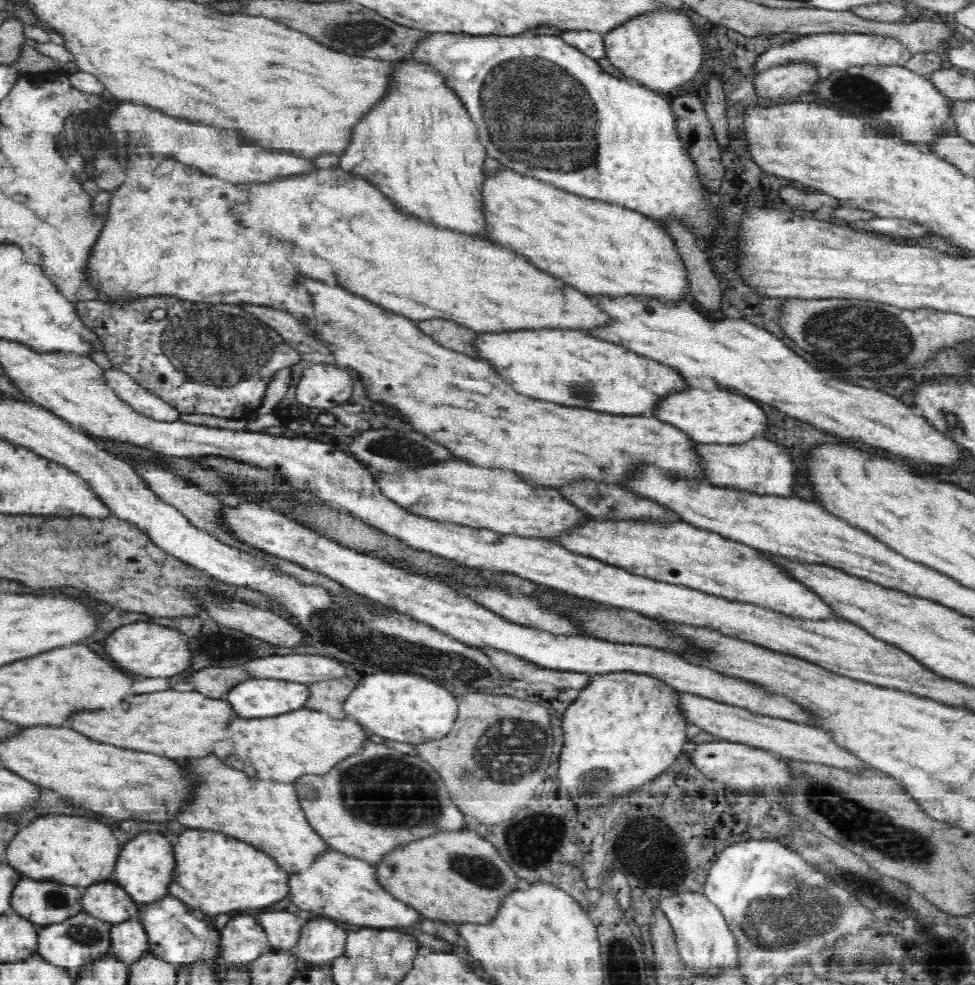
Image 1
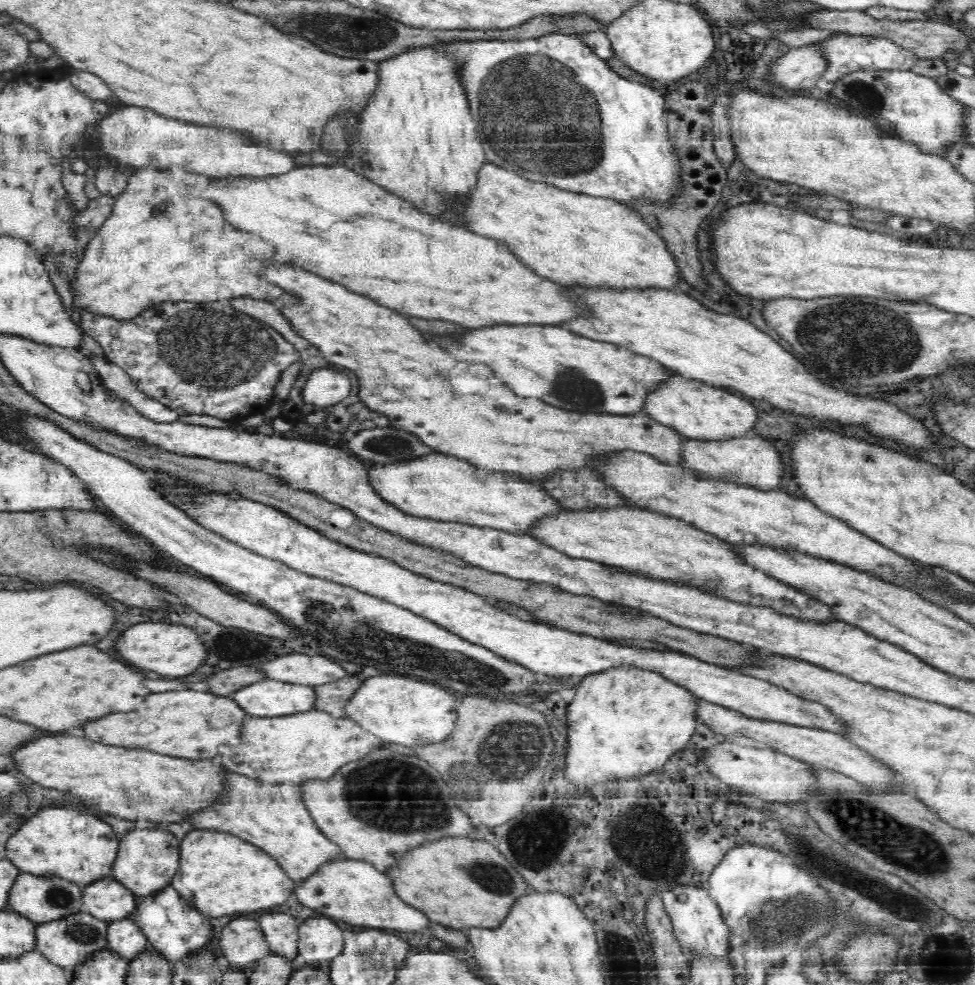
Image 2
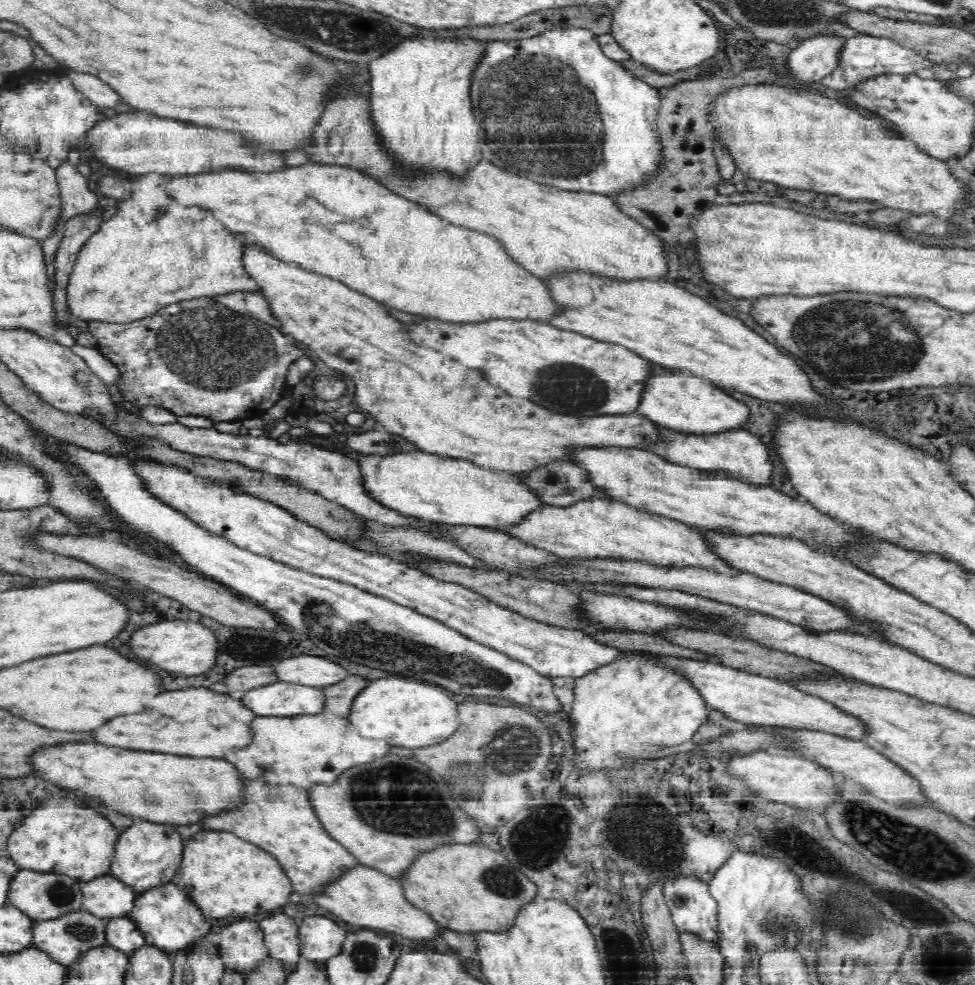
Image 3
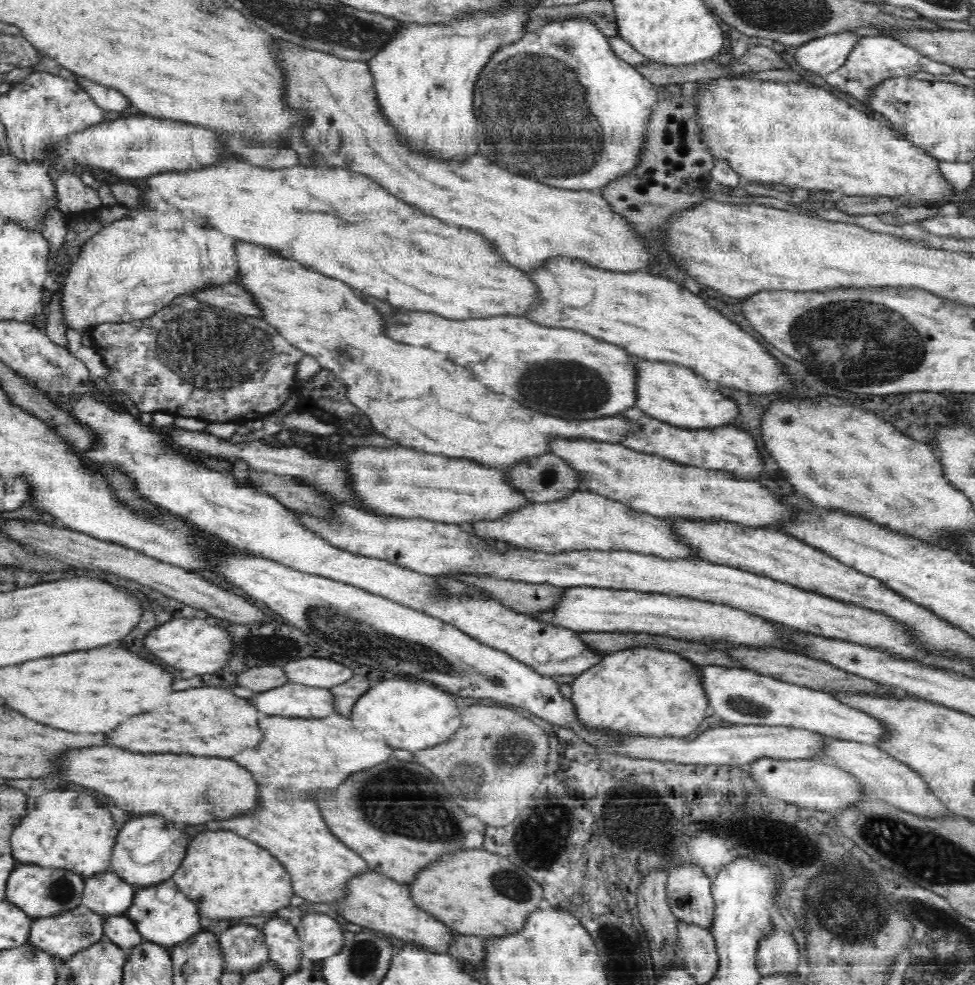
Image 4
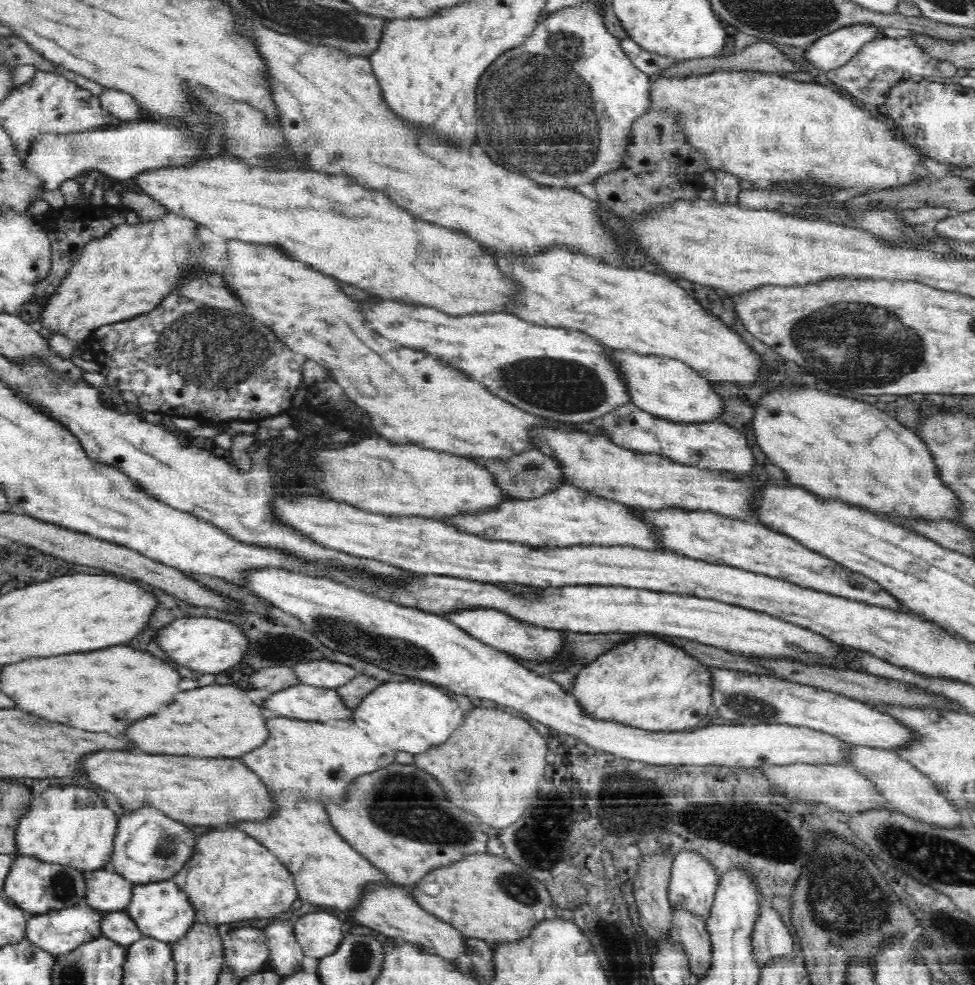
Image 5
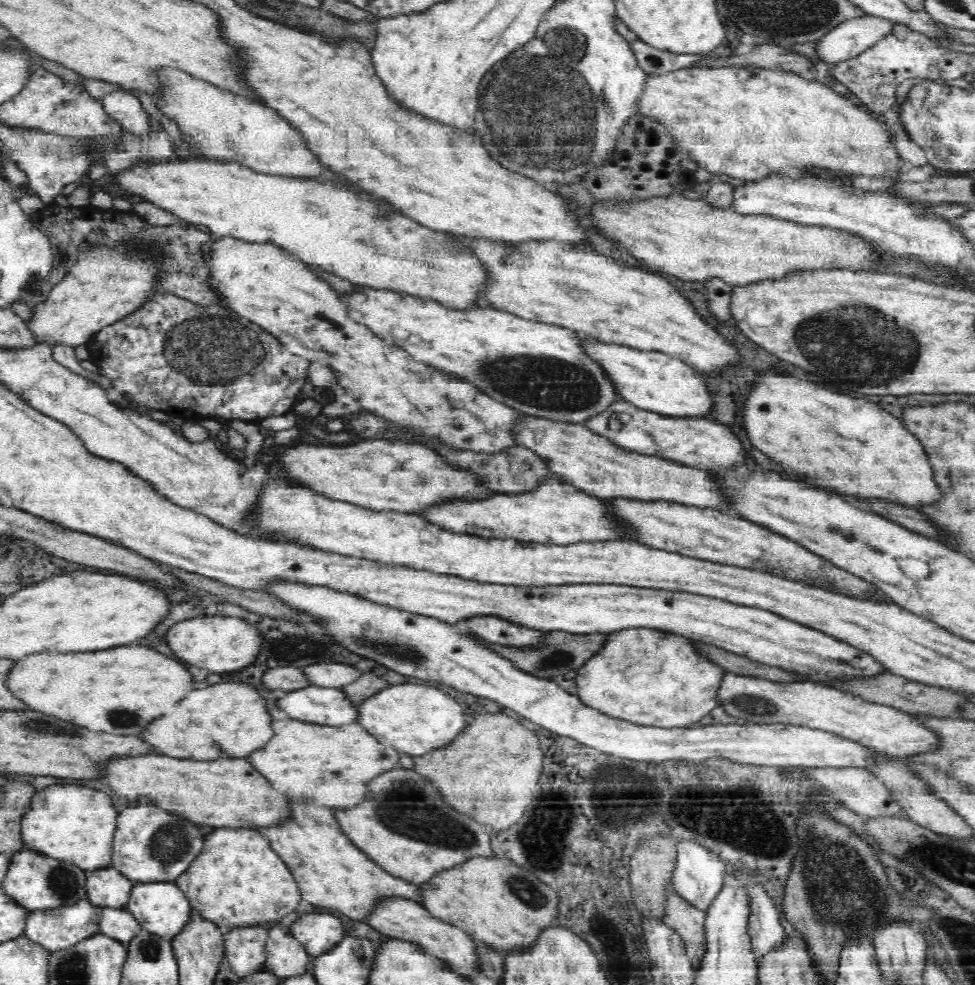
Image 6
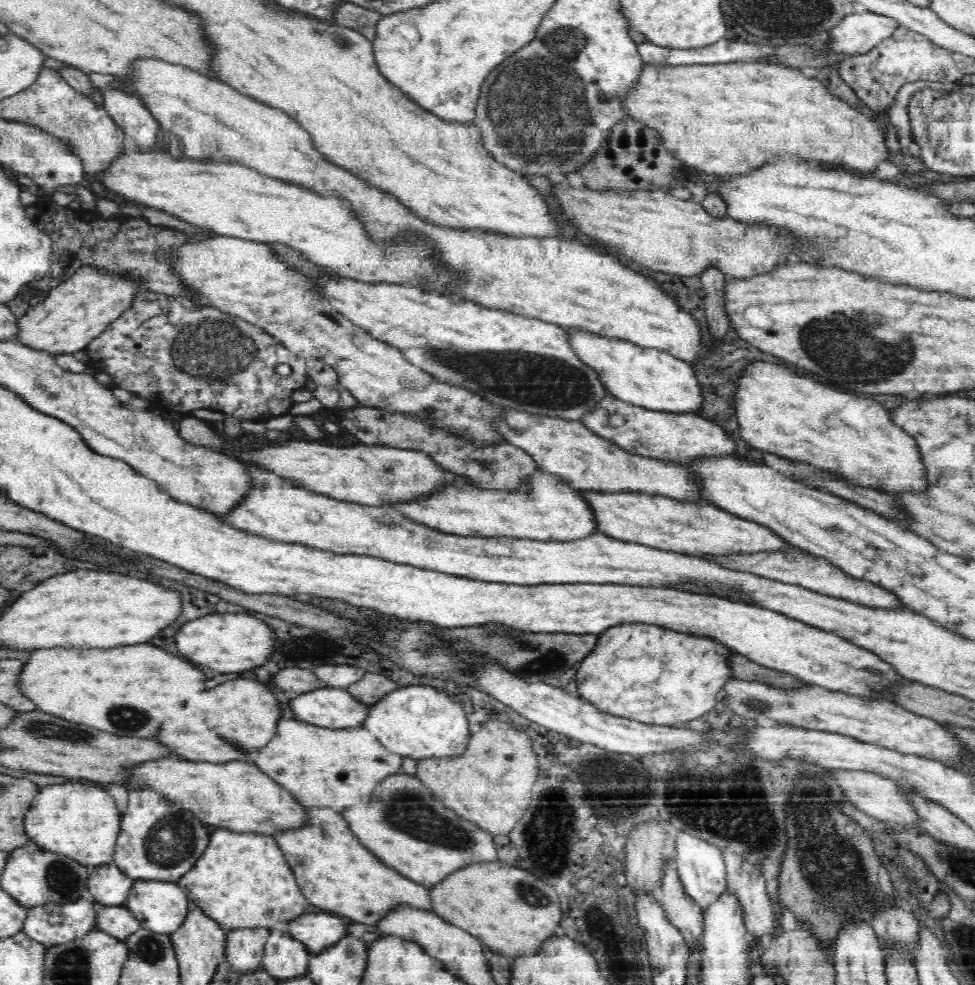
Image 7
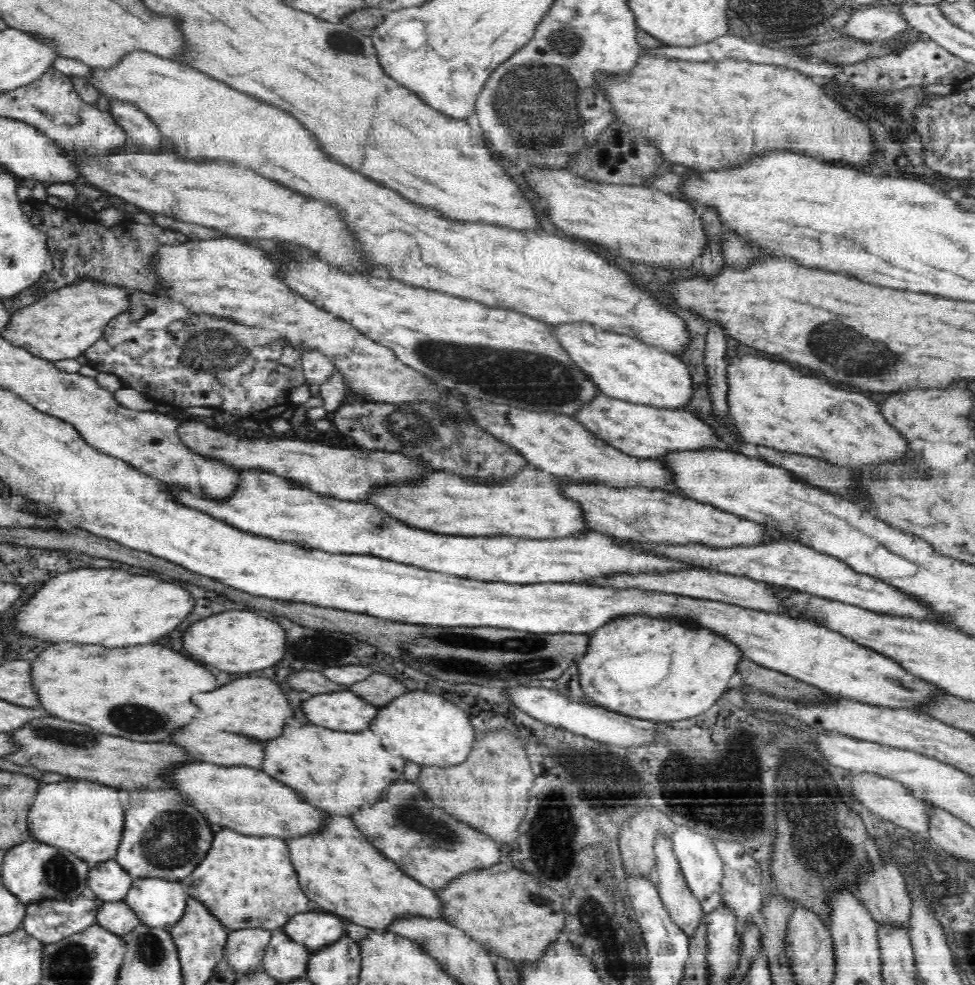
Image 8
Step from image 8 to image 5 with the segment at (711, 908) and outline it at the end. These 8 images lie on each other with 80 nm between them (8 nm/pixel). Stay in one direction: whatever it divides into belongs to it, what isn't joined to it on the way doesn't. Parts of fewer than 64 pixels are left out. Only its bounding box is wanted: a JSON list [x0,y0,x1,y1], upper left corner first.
[669,848,721,918]

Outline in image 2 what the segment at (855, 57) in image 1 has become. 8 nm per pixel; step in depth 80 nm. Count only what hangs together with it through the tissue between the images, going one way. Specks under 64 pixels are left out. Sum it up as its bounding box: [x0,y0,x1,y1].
[822,34,922,84]

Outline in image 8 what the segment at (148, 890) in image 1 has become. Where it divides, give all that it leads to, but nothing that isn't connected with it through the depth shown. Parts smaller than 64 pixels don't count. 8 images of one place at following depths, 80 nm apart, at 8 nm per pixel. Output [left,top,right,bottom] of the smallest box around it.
[117,790,215,881]

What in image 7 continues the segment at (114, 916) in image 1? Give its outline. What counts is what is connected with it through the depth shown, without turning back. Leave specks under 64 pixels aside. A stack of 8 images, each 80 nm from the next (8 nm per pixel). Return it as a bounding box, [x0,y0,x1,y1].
[87,858,134,904]

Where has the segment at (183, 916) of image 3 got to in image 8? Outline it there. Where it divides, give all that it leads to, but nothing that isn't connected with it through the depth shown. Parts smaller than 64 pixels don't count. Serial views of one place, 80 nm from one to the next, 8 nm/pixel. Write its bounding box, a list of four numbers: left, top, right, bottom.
[123,878,189,929]

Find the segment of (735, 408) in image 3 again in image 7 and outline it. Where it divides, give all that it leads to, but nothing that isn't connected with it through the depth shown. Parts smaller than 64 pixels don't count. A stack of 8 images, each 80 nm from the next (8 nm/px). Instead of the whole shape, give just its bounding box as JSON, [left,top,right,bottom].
[564,326,702,413]

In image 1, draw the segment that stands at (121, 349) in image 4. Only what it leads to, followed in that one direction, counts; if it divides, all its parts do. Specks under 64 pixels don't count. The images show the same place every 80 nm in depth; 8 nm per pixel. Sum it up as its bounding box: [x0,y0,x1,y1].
[76,297,301,420]

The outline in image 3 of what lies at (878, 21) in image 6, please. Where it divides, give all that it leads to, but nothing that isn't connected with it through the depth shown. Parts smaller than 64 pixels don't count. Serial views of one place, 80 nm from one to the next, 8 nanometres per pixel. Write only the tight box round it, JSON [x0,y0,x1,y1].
[788,36,848,82]

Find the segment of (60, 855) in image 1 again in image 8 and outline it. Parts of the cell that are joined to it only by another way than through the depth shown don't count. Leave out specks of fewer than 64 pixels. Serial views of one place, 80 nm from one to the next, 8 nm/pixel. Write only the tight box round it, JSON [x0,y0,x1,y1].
[28,777,126,864]

